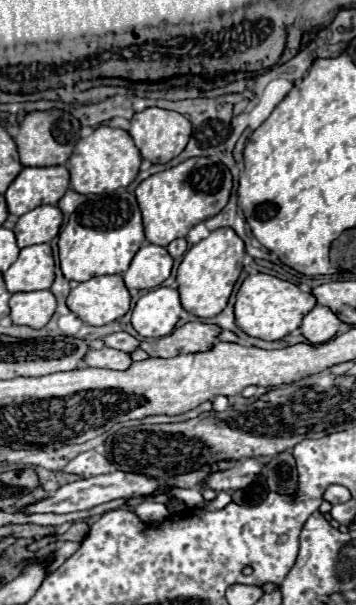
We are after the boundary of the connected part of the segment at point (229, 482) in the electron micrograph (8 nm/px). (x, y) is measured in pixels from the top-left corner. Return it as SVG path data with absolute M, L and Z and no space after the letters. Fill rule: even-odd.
M244 459L244 461L238 461L236 467L210 473L208 477L202 479L202 483L214 491L236 491L236 489L248 487L260 475L260 471L262 471L262 465L258 461Z

